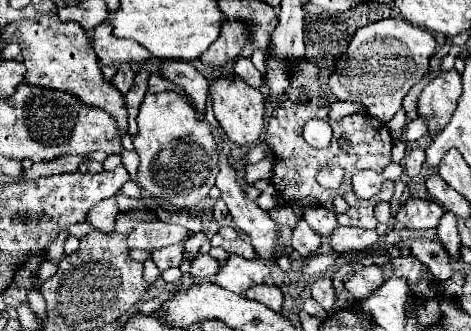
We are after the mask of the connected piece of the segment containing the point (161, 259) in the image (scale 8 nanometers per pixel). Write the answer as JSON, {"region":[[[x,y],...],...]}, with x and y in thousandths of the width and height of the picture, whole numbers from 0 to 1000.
{"region":[[[372,737],[372,743],[355,743],[355,749],[333,749],[329,761],[321,761],[325,792],[333,798],[333,810],[346,822],[363,804],[380,804],[384,779],[389,779],[389,743]]]}

